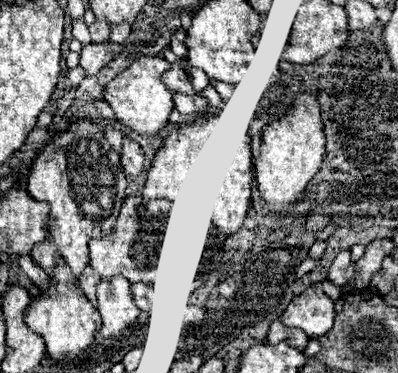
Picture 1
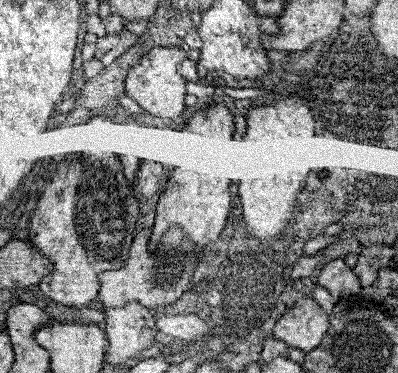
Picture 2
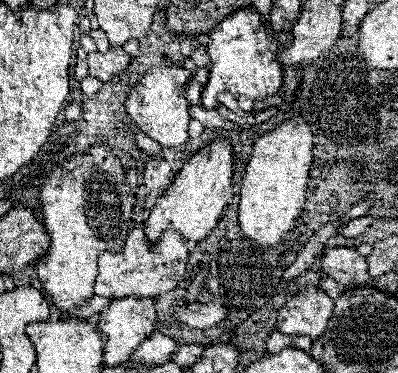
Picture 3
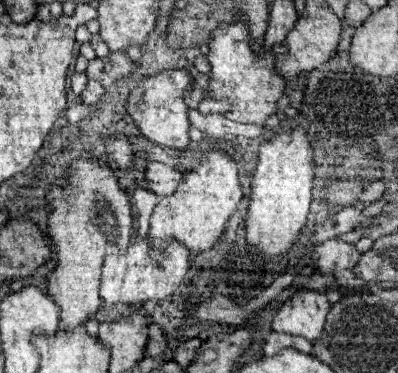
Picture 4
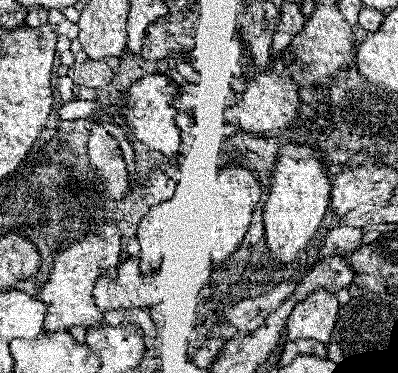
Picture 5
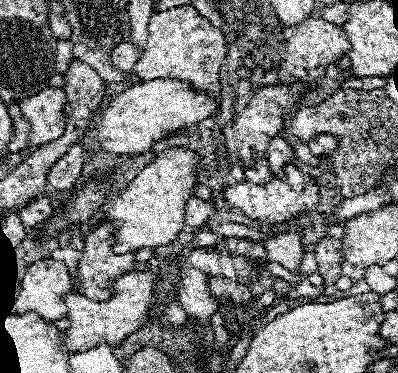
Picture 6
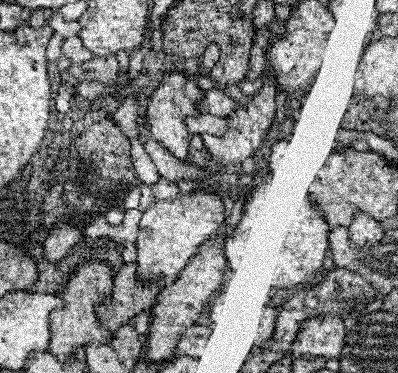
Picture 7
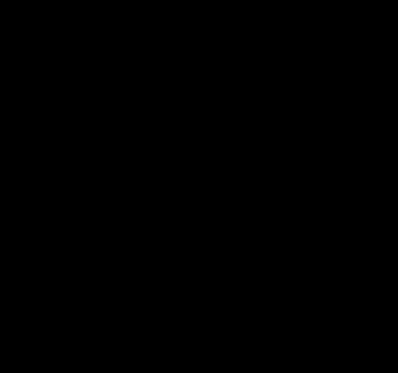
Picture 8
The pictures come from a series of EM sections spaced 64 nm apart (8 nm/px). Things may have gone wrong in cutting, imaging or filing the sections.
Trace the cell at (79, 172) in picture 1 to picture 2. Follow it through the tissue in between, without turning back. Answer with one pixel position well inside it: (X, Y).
(85, 230)

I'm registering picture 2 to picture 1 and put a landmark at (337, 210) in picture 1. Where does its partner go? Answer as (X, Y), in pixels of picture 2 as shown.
(327, 217)

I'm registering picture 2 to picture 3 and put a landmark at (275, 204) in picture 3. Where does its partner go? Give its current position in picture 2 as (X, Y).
(275, 215)

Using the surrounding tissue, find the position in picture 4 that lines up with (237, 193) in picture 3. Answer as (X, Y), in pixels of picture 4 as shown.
(244, 197)

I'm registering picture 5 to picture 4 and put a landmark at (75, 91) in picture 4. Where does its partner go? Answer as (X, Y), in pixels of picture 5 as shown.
(61, 90)

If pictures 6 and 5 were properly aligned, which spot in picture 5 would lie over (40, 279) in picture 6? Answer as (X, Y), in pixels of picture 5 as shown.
(128, 357)

